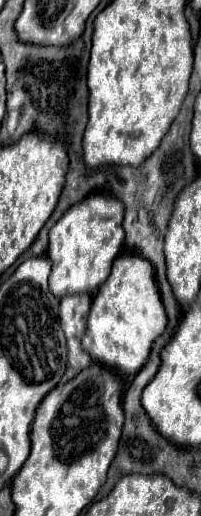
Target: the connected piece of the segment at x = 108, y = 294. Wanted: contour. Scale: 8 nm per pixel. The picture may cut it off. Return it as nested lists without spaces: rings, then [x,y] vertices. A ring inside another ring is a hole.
[[[121,254],[113,260],[109,278],[93,298],[83,348],[97,362],[103,362],[123,376],[133,376],[147,362],[153,342],[165,332],[167,314],[155,284],[153,268],[143,256]]]

